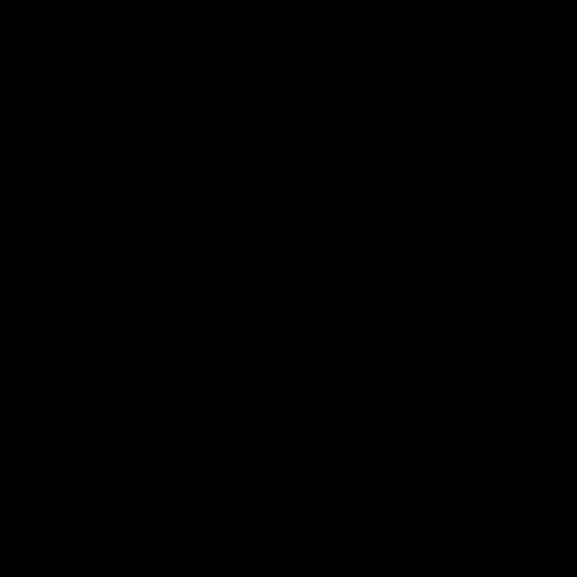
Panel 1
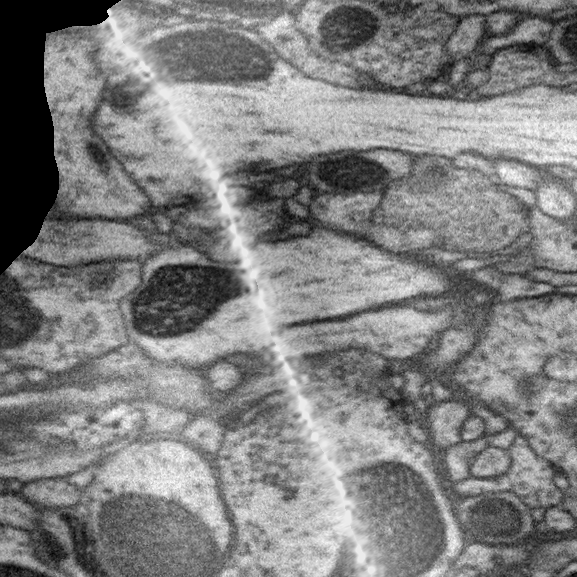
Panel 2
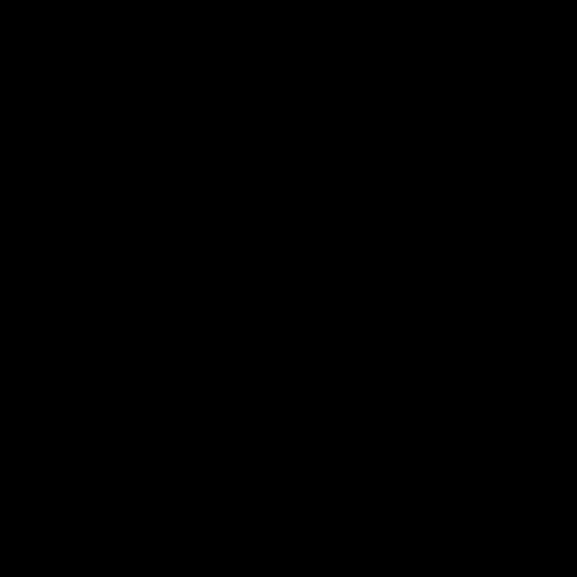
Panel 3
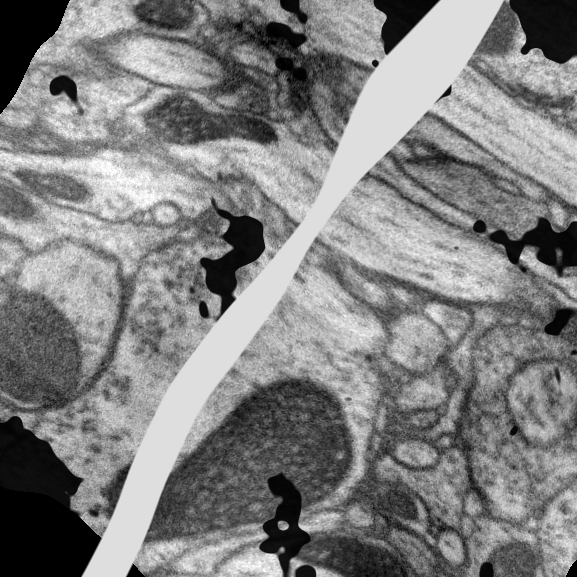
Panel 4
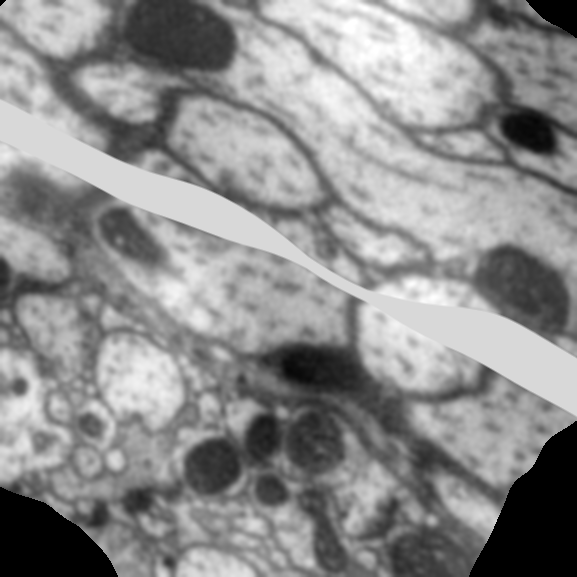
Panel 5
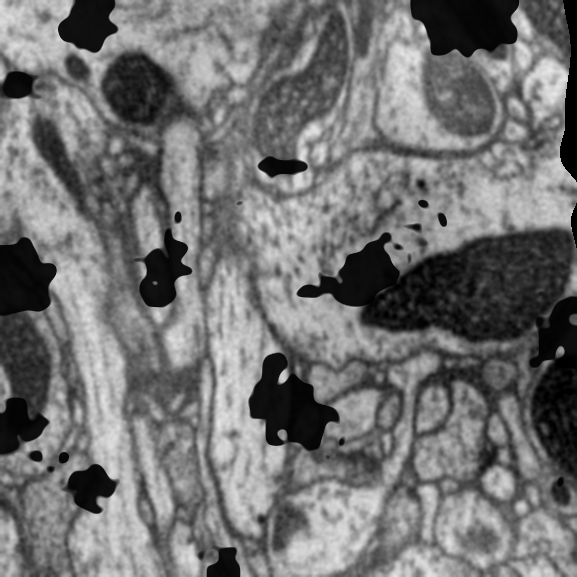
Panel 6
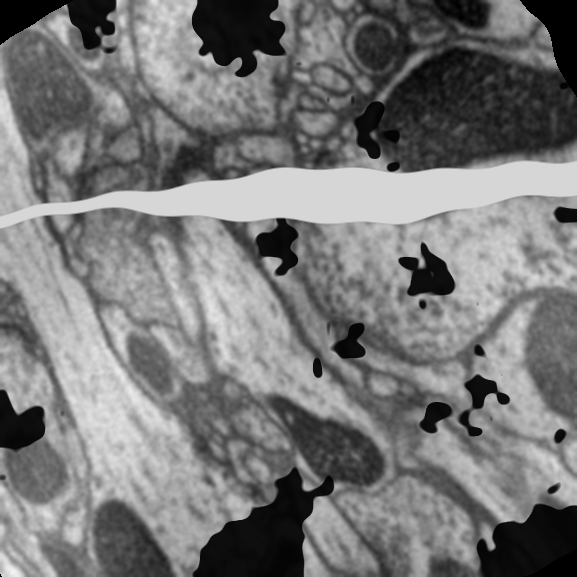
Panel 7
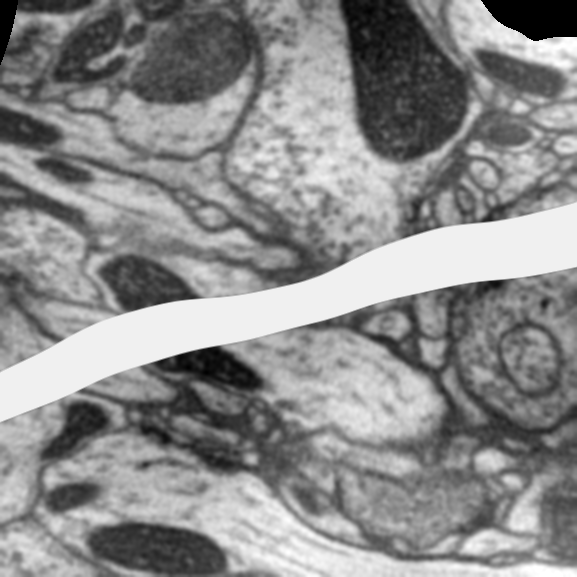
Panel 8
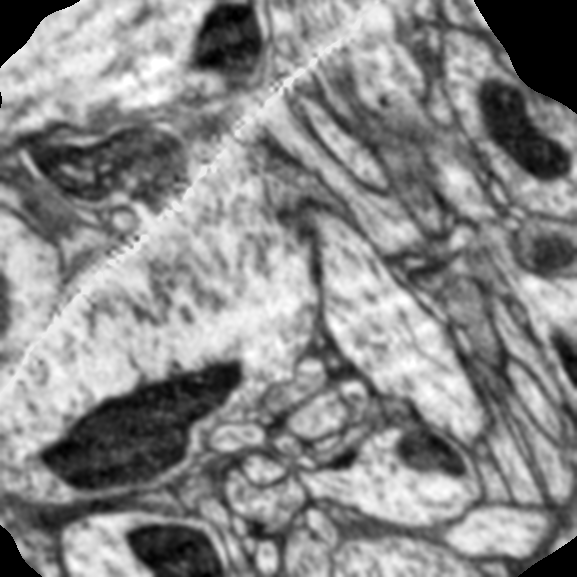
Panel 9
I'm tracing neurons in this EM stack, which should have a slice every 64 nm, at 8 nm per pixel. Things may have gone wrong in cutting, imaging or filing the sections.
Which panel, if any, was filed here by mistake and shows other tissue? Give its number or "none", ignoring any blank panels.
5

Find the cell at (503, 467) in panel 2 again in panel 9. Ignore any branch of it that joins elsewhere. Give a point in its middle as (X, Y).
(262, 471)

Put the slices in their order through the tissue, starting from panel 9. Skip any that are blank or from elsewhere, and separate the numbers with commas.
9, 6, 4, 8, 7, 2

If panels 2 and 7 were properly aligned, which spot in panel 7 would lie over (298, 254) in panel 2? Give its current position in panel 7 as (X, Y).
(251, 368)

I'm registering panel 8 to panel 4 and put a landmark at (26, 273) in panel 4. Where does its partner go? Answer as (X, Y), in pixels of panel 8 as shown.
(121, 103)

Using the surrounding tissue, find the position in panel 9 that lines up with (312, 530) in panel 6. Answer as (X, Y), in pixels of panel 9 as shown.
(416, 475)

